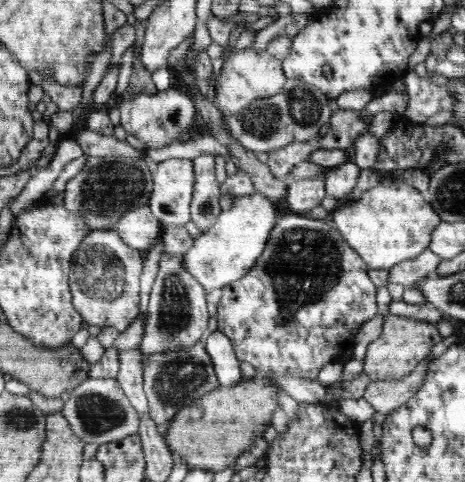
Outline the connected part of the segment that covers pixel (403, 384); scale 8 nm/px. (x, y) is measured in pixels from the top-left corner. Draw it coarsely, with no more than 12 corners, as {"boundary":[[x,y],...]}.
{"boundary":[[426,355],[402,379],[370,381],[362,397],[386,415],[420,389],[431,361]]}

